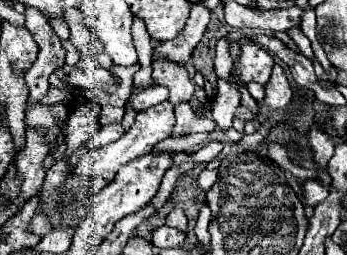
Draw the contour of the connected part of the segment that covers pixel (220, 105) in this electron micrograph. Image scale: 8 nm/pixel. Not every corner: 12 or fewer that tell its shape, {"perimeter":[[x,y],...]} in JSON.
{"perimeter":[[220,80],[212,102],[212,118],[222,130],[232,126],[232,114],[240,94],[232,86],[238,82]]}

